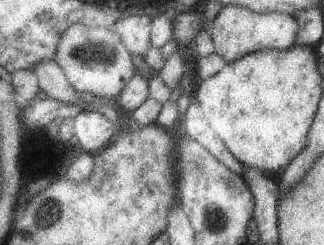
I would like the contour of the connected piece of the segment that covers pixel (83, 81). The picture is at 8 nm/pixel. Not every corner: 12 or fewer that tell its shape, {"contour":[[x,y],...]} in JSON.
{"contour":[[78,23],[56,63],[78,92],[111,102],[137,74],[114,28]]}

